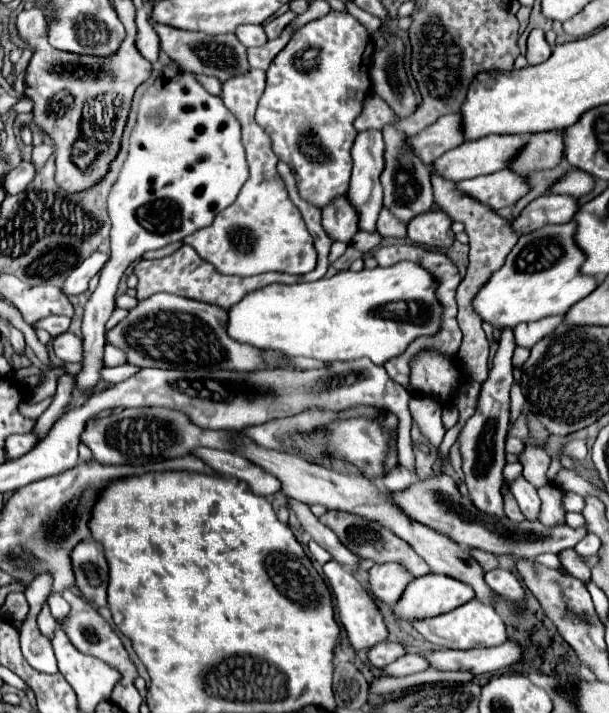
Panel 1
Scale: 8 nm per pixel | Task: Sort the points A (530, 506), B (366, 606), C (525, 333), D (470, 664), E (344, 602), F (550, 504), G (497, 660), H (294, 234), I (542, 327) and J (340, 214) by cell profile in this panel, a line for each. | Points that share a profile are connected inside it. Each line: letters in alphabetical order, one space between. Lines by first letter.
A
B E
C I
D G
F
H
J

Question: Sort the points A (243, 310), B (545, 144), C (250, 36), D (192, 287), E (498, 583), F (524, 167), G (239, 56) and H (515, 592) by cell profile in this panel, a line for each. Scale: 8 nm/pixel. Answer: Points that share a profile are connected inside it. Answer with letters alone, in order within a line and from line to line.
A
B F
C
D
E H
G

